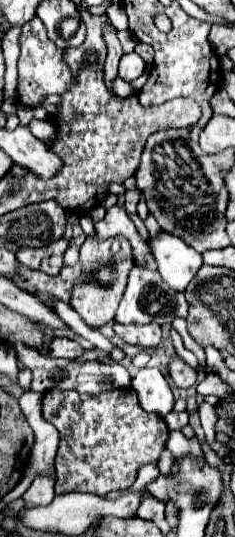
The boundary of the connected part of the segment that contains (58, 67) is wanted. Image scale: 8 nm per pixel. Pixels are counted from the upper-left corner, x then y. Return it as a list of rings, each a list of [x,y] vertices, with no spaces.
[[[34,17],[22,27],[20,35],[20,59],[18,59],[18,85],[16,85],[16,99],[18,103],[26,107],[36,107],[42,103],[42,99],[50,93],[62,95],[68,91],[68,87],[76,85],[76,75],[72,69],[64,65],[64,51],[56,47],[56,43],[46,35],[44,23]]]

